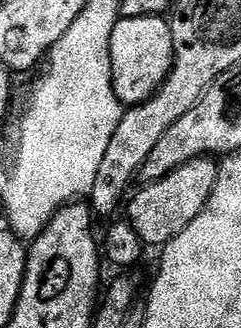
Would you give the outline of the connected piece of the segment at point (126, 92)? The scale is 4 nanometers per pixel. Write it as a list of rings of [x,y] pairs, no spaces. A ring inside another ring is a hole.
[[[164,16],[122,18],[118,21],[110,38],[110,58],[112,85],[121,105],[145,104],[151,96],[156,95],[172,73],[175,53],[172,26]]]

